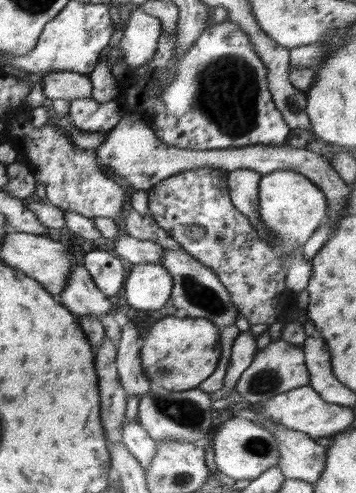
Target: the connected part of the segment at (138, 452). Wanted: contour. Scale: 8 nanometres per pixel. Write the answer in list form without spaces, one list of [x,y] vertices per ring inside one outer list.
[[[125,420],[122,428],[121,442],[126,446],[126,449],[140,461],[146,475],[146,469],[150,466],[150,463],[154,459],[155,452],[157,452],[157,442],[149,437],[139,420]]]

